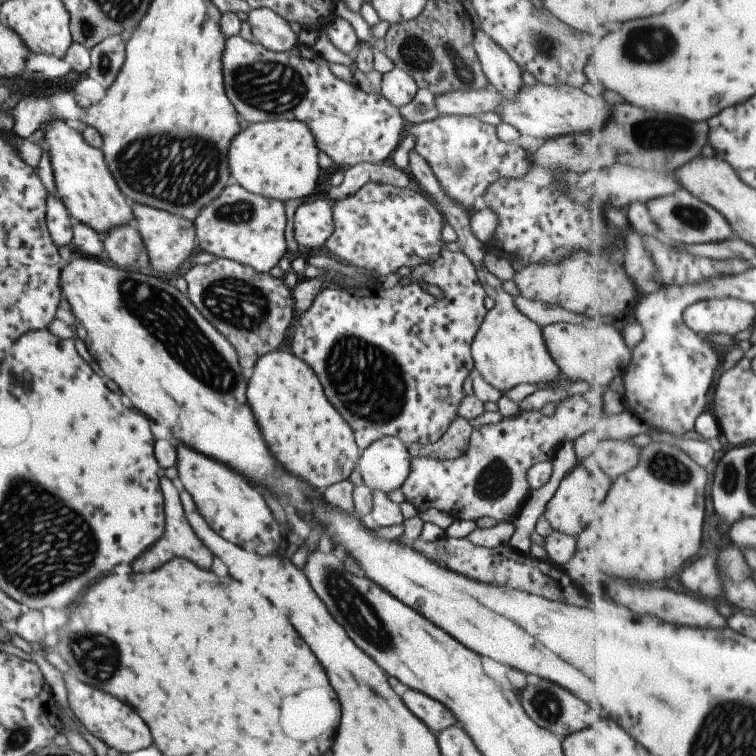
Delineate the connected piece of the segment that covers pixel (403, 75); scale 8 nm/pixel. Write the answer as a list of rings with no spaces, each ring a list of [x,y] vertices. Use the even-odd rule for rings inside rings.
[[[394,68],[382,75],[379,94],[399,110],[411,102],[417,89],[415,81],[406,72]]]

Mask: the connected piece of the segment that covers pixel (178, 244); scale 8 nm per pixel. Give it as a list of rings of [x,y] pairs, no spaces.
[[[129,202],[132,218],[136,222],[137,232],[140,234],[148,263],[157,272],[171,274],[178,266],[190,258],[193,253],[194,228],[191,220],[169,214],[144,204]]]

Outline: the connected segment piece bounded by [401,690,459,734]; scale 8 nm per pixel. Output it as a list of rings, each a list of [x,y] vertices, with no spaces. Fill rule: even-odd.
[[[407,690],[403,692],[401,700],[411,710],[411,714],[415,714],[433,734],[437,734],[448,726],[459,724],[456,716],[453,716],[447,707],[421,692]]]

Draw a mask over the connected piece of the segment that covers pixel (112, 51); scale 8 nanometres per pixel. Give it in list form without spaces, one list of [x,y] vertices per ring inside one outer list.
[[[111,35],[92,46],[88,53],[90,67],[86,70],[87,76],[106,91],[124,63],[124,42],[119,35]]]

